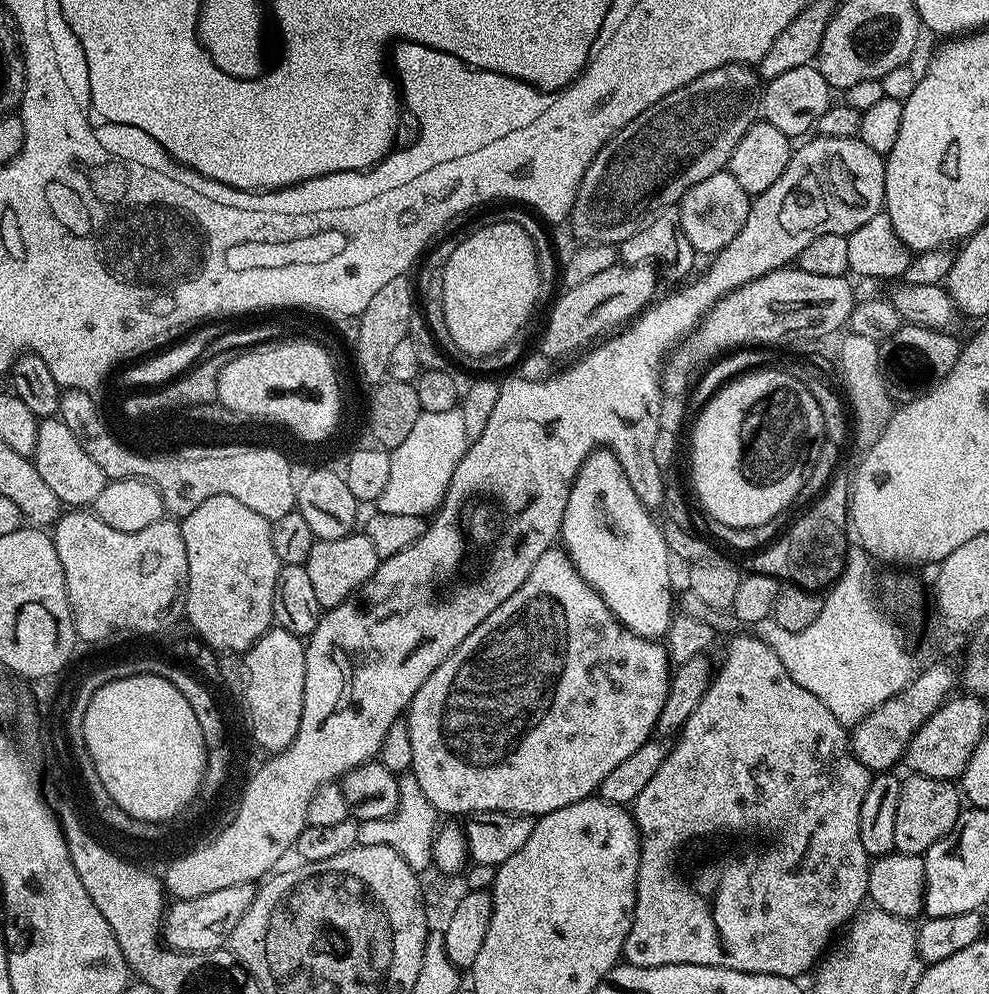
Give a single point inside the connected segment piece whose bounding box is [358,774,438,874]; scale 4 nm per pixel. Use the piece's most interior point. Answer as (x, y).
(411, 830)

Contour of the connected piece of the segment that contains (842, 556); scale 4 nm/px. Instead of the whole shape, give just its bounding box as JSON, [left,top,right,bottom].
[745,469,851,591]

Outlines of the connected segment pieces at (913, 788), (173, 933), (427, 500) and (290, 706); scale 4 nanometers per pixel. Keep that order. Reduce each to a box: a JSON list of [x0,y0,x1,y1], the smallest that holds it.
[[894,775,962,856],[162,883,256,952],[374,407,470,517],[243,626,306,754]]

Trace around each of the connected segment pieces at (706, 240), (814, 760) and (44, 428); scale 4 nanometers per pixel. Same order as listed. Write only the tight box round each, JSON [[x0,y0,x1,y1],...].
[[680,170,750,258],[623,634,873,978],[34,418,106,506]]

